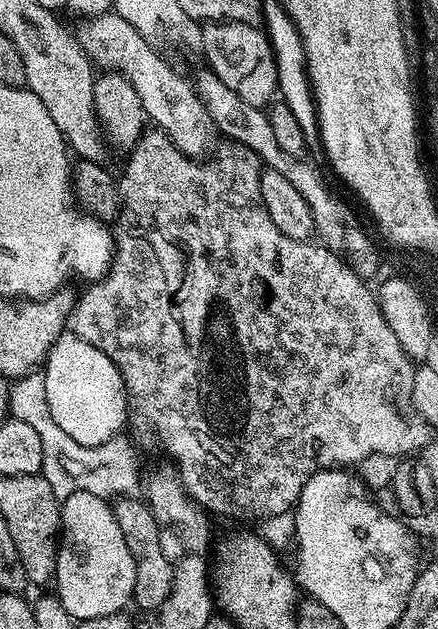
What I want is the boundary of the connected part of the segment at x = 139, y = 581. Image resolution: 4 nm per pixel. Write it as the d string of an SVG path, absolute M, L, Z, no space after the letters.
M120 498L112 504L112 513L116 515L118 527L122 529L122 538L126 538L126 546L130 550L130 558L134 558L134 594L135 607L144 612L159 613L162 602L168 597L172 585L173 561L168 561L164 553L164 540L160 537L162 525L156 520L152 509L143 499Z

